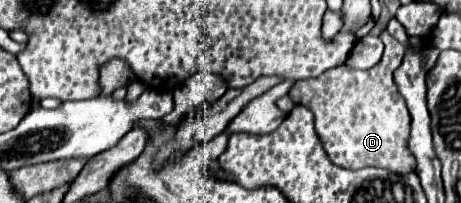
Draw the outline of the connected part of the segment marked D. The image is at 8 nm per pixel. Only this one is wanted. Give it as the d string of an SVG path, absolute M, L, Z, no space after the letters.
M382 29L380 37L384 39L386 49L382 61L372 69L356 71L340 65L318 77L294 81L288 95L296 105L308 107L314 113L318 137L334 165L344 169L382 167L406 175L416 167L414 155L408 149L410 115L392 81L394 69L402 63L404 47L392 39L386 29Z

